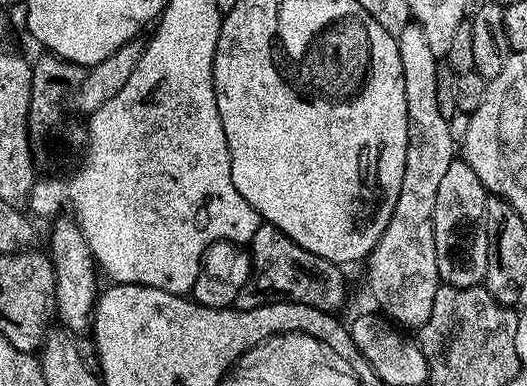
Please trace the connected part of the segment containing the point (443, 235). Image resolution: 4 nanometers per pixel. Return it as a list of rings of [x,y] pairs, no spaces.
[[[454,159],[438,186],[430,225],[438,274],[445,284],[456,288],[473,287],[480,276],[470,267],[485,269],[490,253],[487,197],[488,191],[482,186],[481,179],[462,161]]]

